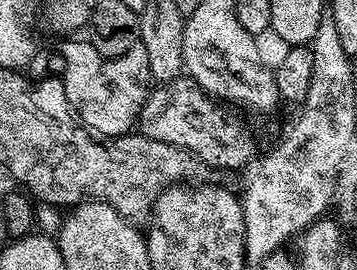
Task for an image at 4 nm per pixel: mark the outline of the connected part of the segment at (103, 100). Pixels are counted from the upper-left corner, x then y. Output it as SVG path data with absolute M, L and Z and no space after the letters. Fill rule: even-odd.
M79 38L60 39L63 40L60 44L44 50L44 57L42 52L32 56L30 75L45 75L48 64L53 71L59 72L63 96L67 99L68 106L76 112L74 115L78 123L102 137L128 135L136 127L139 111L143 109L143 103L147 101L148 91L153 84L149 54L142 50L132 50L124 56L103 56L92 46L90 39L75 39Z

